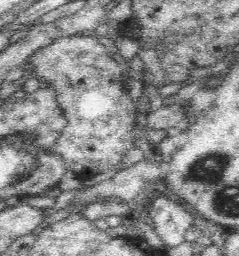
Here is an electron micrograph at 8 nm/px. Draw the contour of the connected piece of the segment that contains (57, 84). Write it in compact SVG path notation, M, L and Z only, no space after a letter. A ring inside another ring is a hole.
M75 34L57 38L51 45L39 48L33 55L30 55L28 57L28 61L30 61L30 65L32 65L32 73L34 73L34 77L36 77L40 82L46 83L46 85L52 85L52 89L56 92L56 102L61 108L65 119L67 119L67 125L63 128L59 139L57 139L56 144L53 147L54 152L65 160L67 168L75 172L81 181L85 181L95 177L95 175L109 171L109 169L113 170L114 168L119 167L119 163L121 163L121 159L125 157L125 153L127 153L129 149L134 149L134 129L137 113L136 103L131 100L129 95L124 95L123 81L125 79L125 75L121 73L123 66L119 65L111 58L105 46L100 44L99 40L97 40L95 36L92 36L92 34Z

